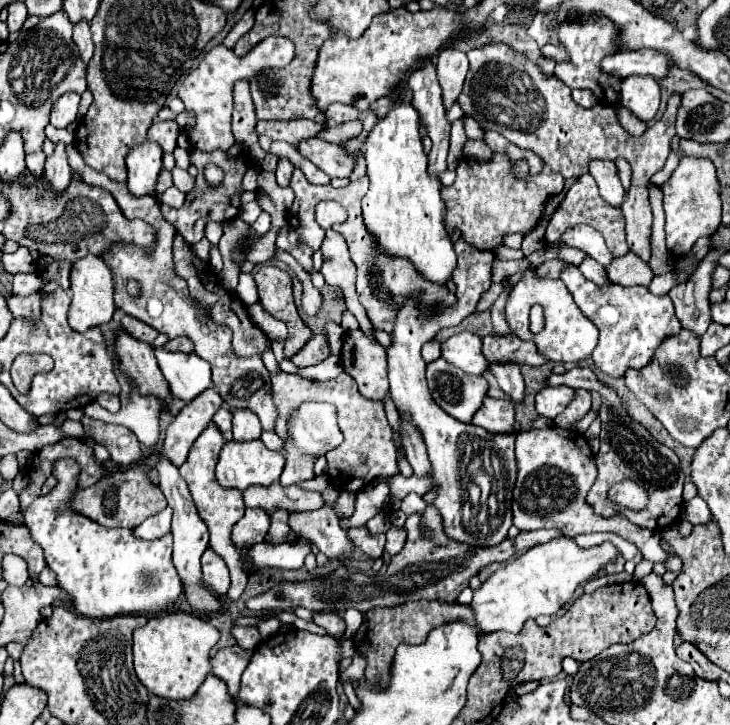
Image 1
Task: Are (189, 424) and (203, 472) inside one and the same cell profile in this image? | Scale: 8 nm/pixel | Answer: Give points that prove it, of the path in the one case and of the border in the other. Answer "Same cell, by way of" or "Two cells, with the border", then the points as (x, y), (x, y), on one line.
Two cells, with the border (179, 467), (188, 458), (188, 452), (192, 448), (195, 439), (212, 423)

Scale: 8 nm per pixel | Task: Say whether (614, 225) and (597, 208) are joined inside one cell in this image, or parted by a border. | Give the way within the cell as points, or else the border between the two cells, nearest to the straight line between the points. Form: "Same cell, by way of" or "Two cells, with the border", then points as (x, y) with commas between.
Same cell, by way of (605, 224)

